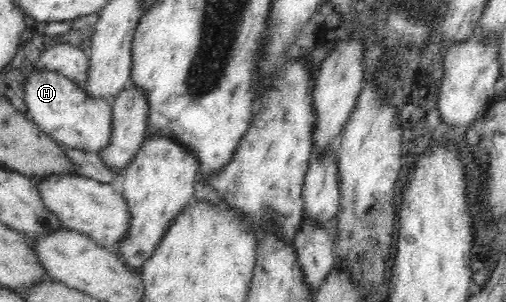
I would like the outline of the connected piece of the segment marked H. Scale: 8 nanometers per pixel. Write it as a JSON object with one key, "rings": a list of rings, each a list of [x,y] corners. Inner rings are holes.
{"rings":[[[35,69],[33,75],[23,77],[21,86],[23,86],[23,100],[25,100],[25,112],[23,113],[25,118],[35,122],[41,131],[52,137],[58,144],[89,153],[97,153],[109,143],[112,123],[111,107],[113,107],[115,96],[111,96],[106,100],[91,98],[85,94],[81,84],[75,83],[57,72],[48,70],[38,71],[38,69]]]}

